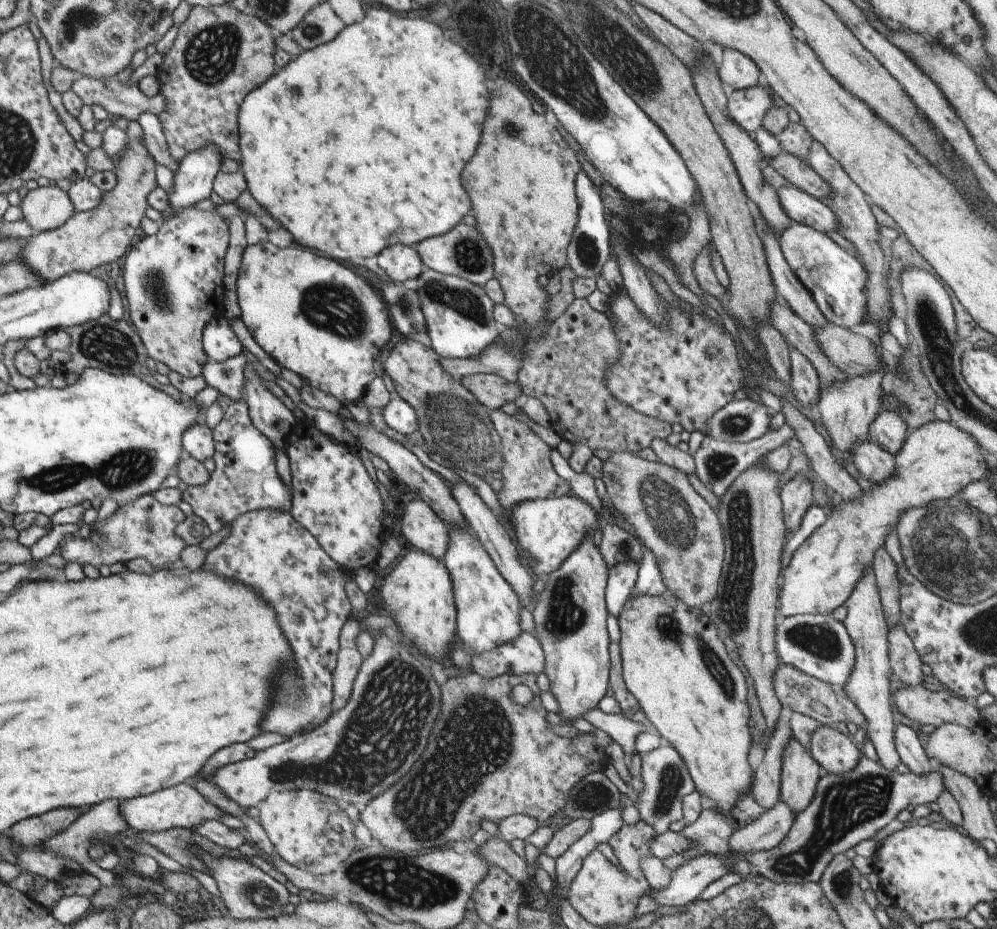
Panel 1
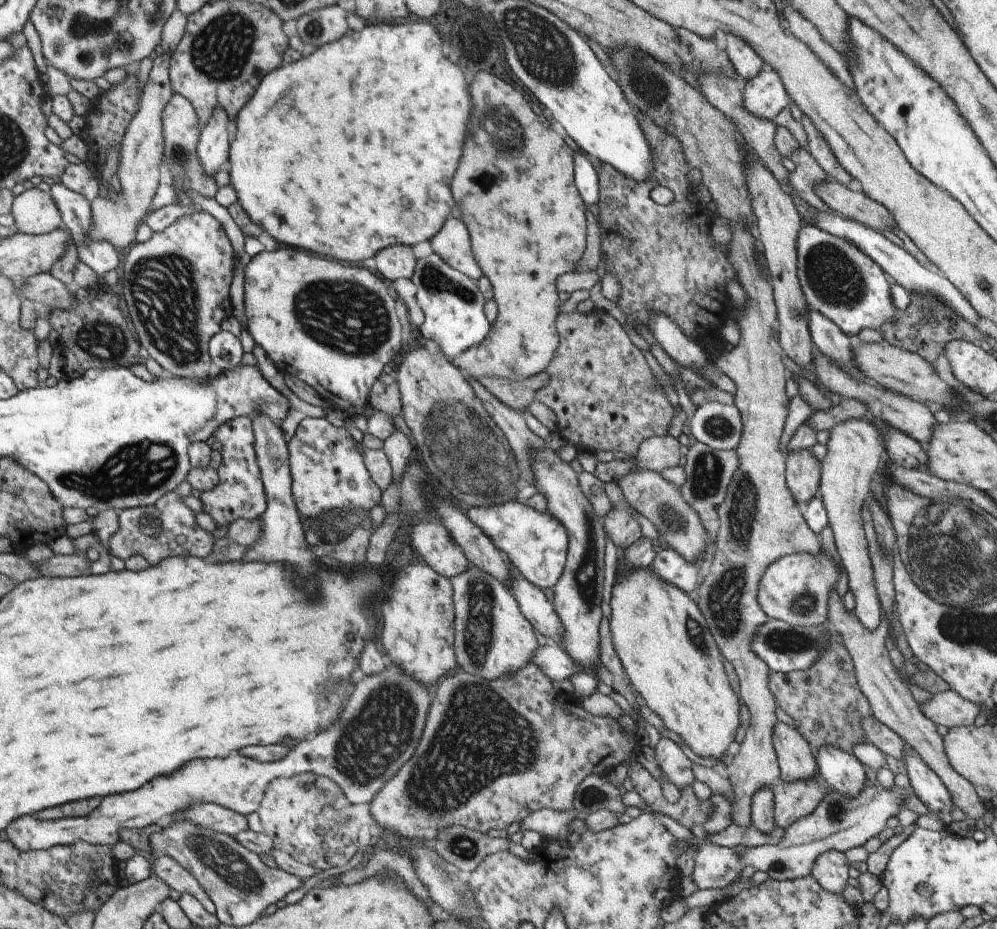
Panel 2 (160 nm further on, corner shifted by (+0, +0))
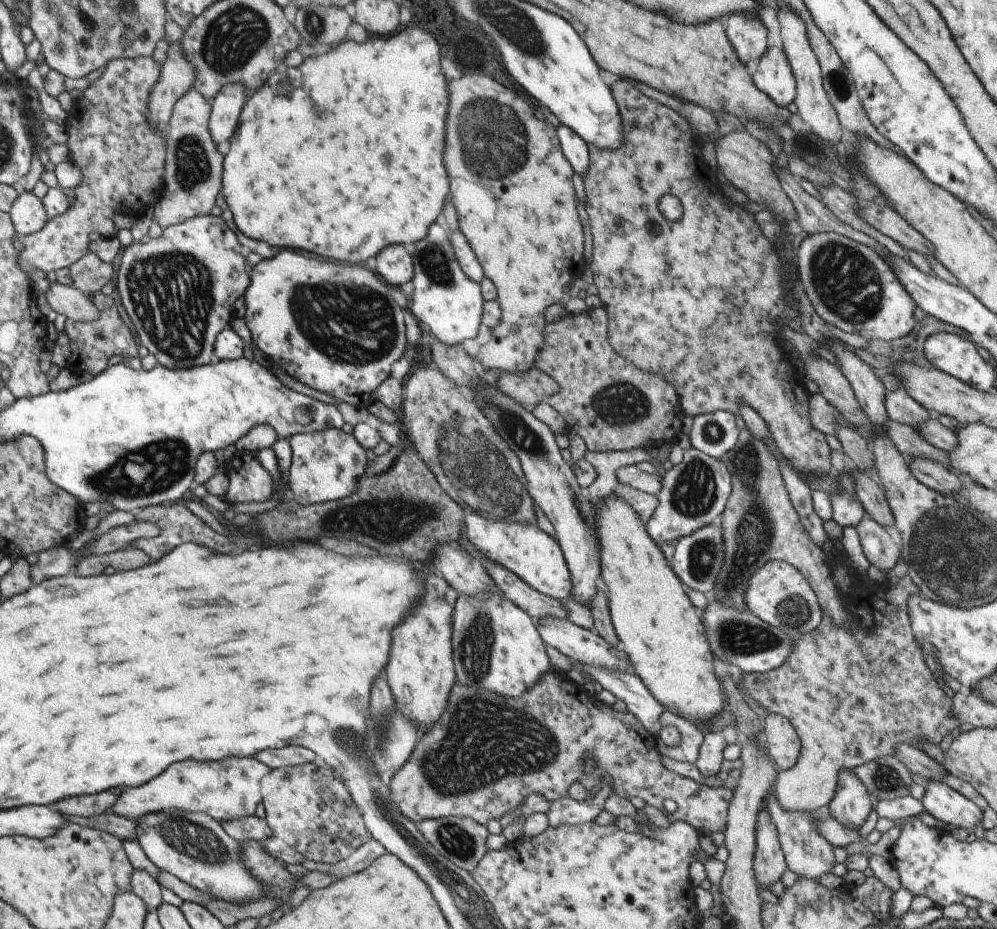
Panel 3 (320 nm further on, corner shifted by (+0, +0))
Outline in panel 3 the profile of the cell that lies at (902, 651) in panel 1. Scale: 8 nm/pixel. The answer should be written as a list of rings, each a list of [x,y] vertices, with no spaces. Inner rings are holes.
[[[864,516],[855,530],[859,535],[861,552],[869,565],[883,570],[892,569],[900,557],[899,548],[892,542],[885,528],[881,527],[868,516]]]

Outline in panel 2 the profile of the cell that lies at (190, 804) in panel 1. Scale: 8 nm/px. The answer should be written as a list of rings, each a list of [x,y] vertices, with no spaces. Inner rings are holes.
[[[213,803],[192,805],[180,813],[175,813],[170,818],[171,821],[177,819],[187,819],[194,825],[232,837],[248,829],[245,816]]]

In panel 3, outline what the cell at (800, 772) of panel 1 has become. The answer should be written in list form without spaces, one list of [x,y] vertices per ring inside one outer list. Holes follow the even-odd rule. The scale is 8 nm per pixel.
[[[767,713],[761,718],[763,743],[773,763],[781,771],[789,770],[797,758],[801,744],[793,726],[783,716]]]

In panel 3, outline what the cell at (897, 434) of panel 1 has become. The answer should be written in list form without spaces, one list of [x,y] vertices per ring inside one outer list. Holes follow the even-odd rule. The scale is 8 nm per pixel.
[[[913,458],[909,463],[909,472],[920,484],[945,497],[950,497],[959,488],[963,488],[964,480],[962,478],[933,460]]]

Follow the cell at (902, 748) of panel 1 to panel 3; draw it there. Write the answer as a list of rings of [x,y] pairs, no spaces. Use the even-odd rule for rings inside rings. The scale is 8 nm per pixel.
[[[929,780],[921,798],[922,808],[937,821],[972,832],[981,823],[981,810],[948,786]]]

